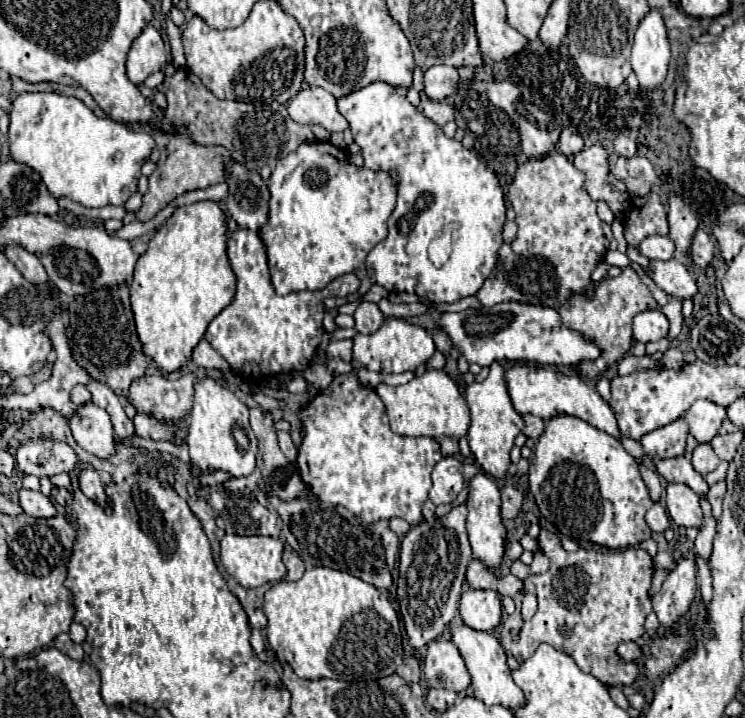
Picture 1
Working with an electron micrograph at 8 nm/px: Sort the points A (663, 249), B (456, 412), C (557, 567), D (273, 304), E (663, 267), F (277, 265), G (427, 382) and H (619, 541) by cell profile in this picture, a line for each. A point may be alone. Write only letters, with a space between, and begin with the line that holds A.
A
B G
C
D
E
F
H

